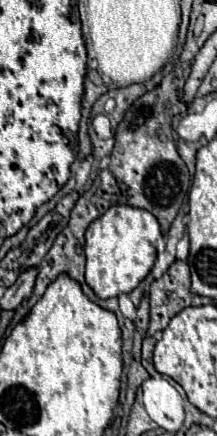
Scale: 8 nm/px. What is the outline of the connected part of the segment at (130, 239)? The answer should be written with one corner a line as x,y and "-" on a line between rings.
113,205
105,211
103,217
93,221
85,233
85,281
93,289
99,299
119,297
123,293
131,293
151,271
155,263
155,241
161,237
157,219
137,207
129,205

